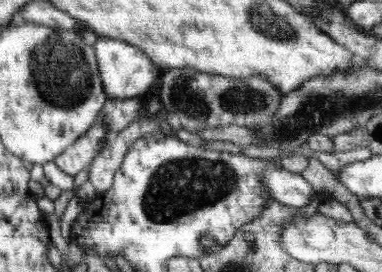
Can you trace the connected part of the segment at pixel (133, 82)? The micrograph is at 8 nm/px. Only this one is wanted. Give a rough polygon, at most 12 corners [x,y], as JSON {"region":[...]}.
{"region":[[98,37],[93,49],[106,97],[145,96],[158,67],[143,50]]}

